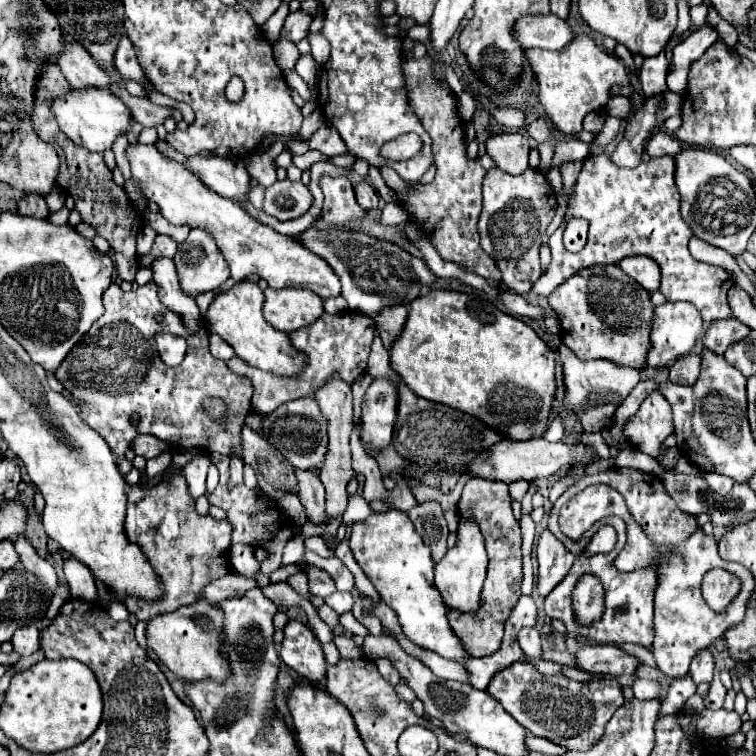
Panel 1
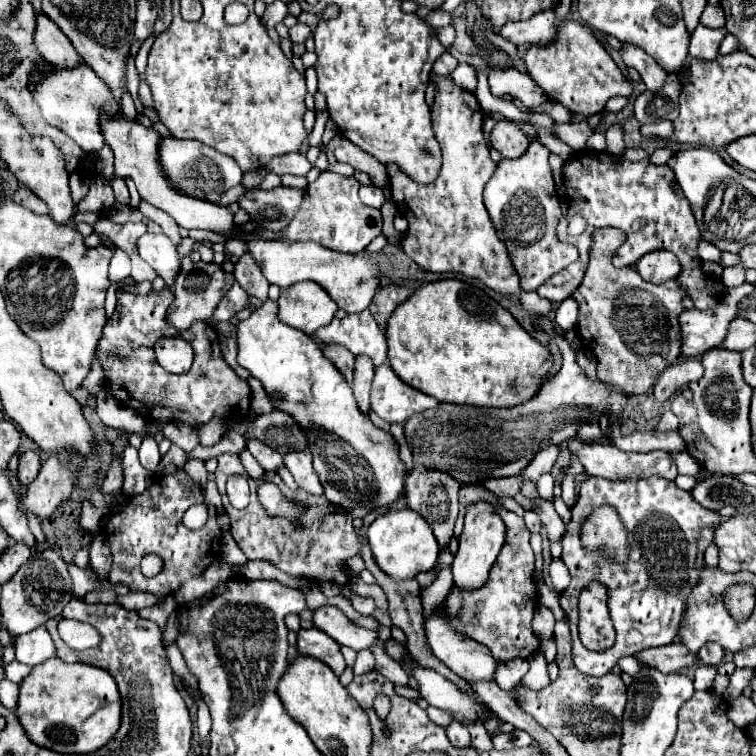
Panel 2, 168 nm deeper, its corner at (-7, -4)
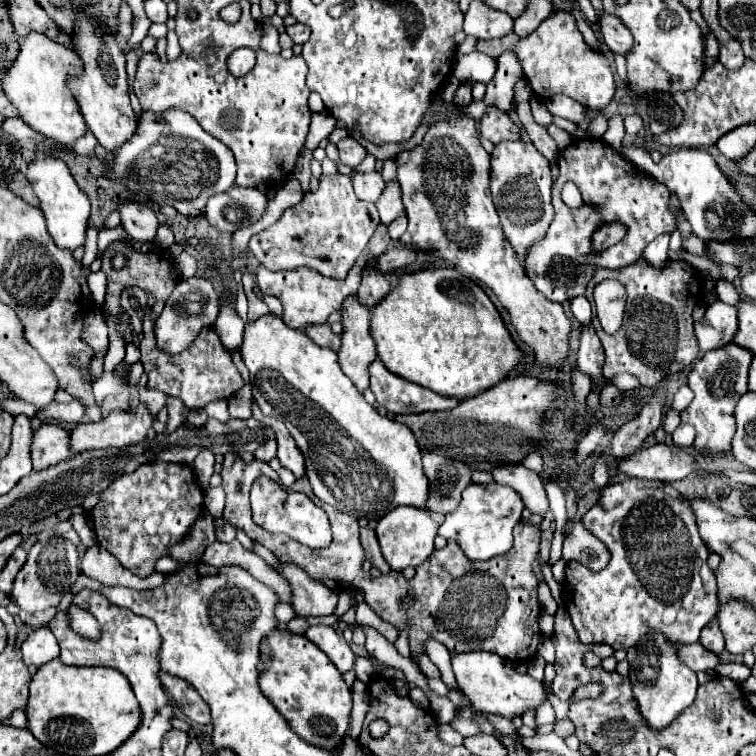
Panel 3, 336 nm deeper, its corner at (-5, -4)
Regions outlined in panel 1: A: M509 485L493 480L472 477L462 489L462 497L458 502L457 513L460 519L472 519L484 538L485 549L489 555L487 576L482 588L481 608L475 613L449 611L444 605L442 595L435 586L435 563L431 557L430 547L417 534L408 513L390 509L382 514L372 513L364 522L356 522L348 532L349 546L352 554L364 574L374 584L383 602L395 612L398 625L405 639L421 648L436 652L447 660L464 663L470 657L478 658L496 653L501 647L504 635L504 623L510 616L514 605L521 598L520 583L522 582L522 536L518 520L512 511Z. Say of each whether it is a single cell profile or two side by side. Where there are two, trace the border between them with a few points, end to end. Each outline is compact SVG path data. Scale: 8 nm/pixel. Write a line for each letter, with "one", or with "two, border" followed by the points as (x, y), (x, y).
A: two, border (448, 610), (446, 612), (447, 622), (454, 635), (471, 656)

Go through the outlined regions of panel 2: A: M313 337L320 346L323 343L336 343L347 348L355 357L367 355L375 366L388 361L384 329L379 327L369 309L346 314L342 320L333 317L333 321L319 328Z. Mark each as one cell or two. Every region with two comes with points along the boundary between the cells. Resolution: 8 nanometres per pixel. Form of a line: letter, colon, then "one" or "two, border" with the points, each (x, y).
A: one

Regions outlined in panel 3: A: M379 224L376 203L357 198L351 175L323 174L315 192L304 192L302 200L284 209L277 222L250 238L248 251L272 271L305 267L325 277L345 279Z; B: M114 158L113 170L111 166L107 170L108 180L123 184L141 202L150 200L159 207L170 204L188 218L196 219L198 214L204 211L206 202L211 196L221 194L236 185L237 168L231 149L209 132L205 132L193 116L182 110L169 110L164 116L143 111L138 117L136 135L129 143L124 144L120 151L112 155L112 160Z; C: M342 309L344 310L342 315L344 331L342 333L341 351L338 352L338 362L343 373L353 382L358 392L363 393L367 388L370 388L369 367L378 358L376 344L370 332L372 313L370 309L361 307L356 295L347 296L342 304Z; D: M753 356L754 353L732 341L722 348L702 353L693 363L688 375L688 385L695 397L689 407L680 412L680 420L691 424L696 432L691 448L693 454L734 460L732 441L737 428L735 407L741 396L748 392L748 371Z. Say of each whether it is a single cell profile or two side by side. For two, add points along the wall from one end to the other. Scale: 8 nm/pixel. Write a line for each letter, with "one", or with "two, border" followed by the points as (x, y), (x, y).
A: one
B: one
C: one
D: one

